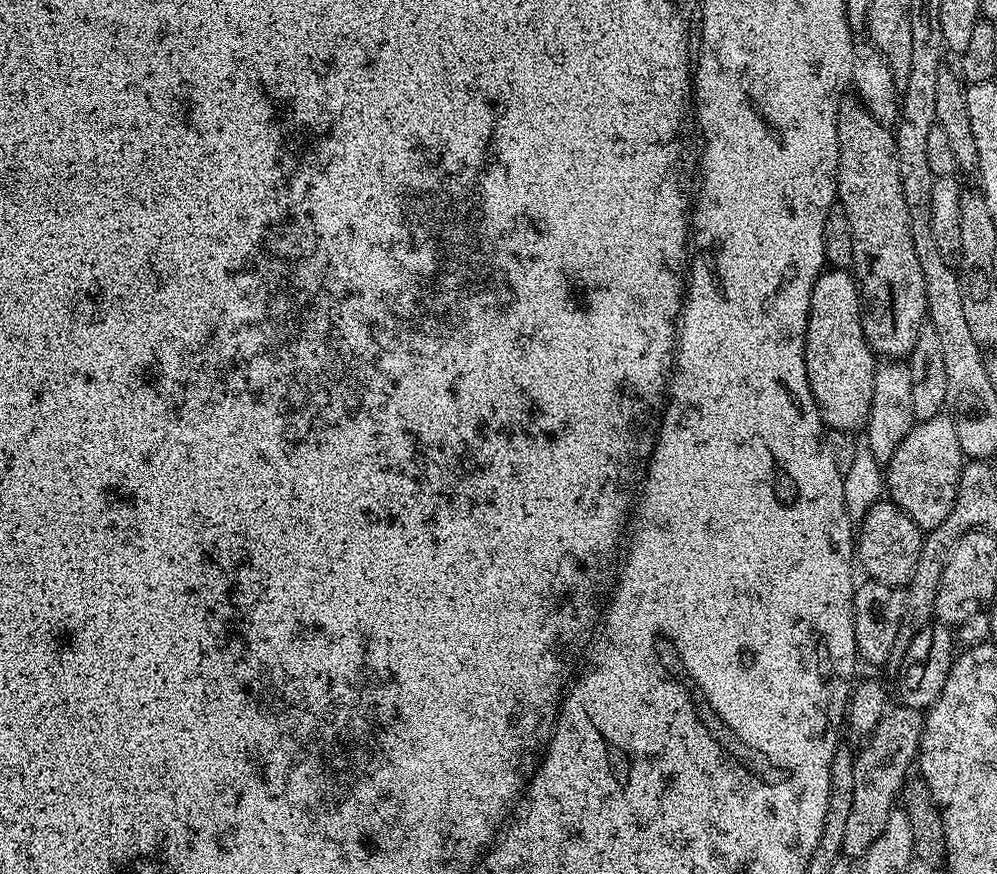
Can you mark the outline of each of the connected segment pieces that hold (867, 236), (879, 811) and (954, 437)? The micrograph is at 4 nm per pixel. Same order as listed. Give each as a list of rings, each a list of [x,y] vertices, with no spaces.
[[[845,95],[838,106],[838,170],[836,171],[836,194],[838,203],[846,210],[846,218],[850,218],[850,230],[854,234],[854,262],[852,268],[856,283],[860,286],[862,315],[864,317],[864,333],[868,345],[880,358],[907,358],[914,350],[914,342],[918,342],[920,327],[928,320],[928,303],[926,302],[926,282],[922,278],[922,266],[918,266],[918,254],[914,254],[914,238],[910,234],[910,214],[906,210],[906,198],[902,198],[902,178],[898,174],[898,150],[893,129],[884,125],[867,110],[855,95]]]
[[[889,707],[871,736],[863,741],[864,749],[855,753],[852,762],[854,803],[850,805],[850,819],[846,822],[846,831],[842,837],[845,857],[863,858],[870,846],[878,842],[878,834],[886,830],[886,822],[893,808],[897,807],[898,797],[909,775],[908,767],[911,764],[913,767],[920,751],[924,717],[925,713],[919,708]]]
[[[941,414],[922,420],[912,425],[910,434],[902,438],[902,446],[894,450],[894,458],[886,466],[887,495],[907,514],[922,530],[931,530],[946,522],[946,514],[950,514],[950,506],[954,506],[954,498],[958,494],[958,482],[964,469],[966,457],[962,446],[958,446],[958,430],[954,430],[951,416]]]

